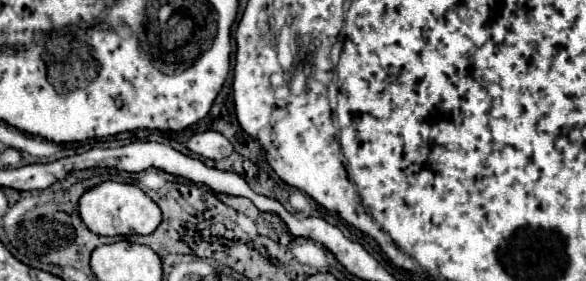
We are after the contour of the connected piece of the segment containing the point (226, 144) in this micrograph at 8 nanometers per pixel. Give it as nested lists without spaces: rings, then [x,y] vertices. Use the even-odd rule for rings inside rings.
[[[204,131],[204,133],[196,133],[190,137],[190,141],[186,143],[186,147],[196,153],[202,155],[206,159],[226,159],[228,155],[232,155],[232,143],[220,135],[218,131]]]

